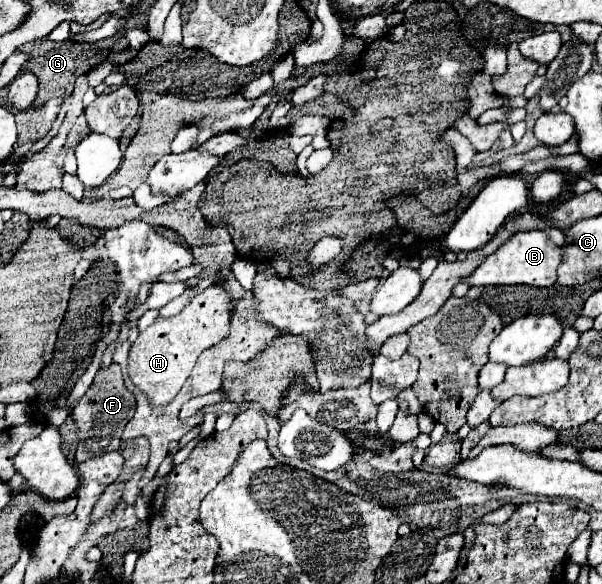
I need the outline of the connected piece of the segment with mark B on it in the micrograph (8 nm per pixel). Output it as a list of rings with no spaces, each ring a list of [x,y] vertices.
[[[525,231],[515,233],[509,241],[505,241],[493,255],[489,255],[471,275],[463,277],[461,283],[471,287],[487,287],[487,285],[533,285],[533,287],[549,287],[557,281],[557,267],[561,265],[561,251],[555,243],[547,239],[541,231]]]

